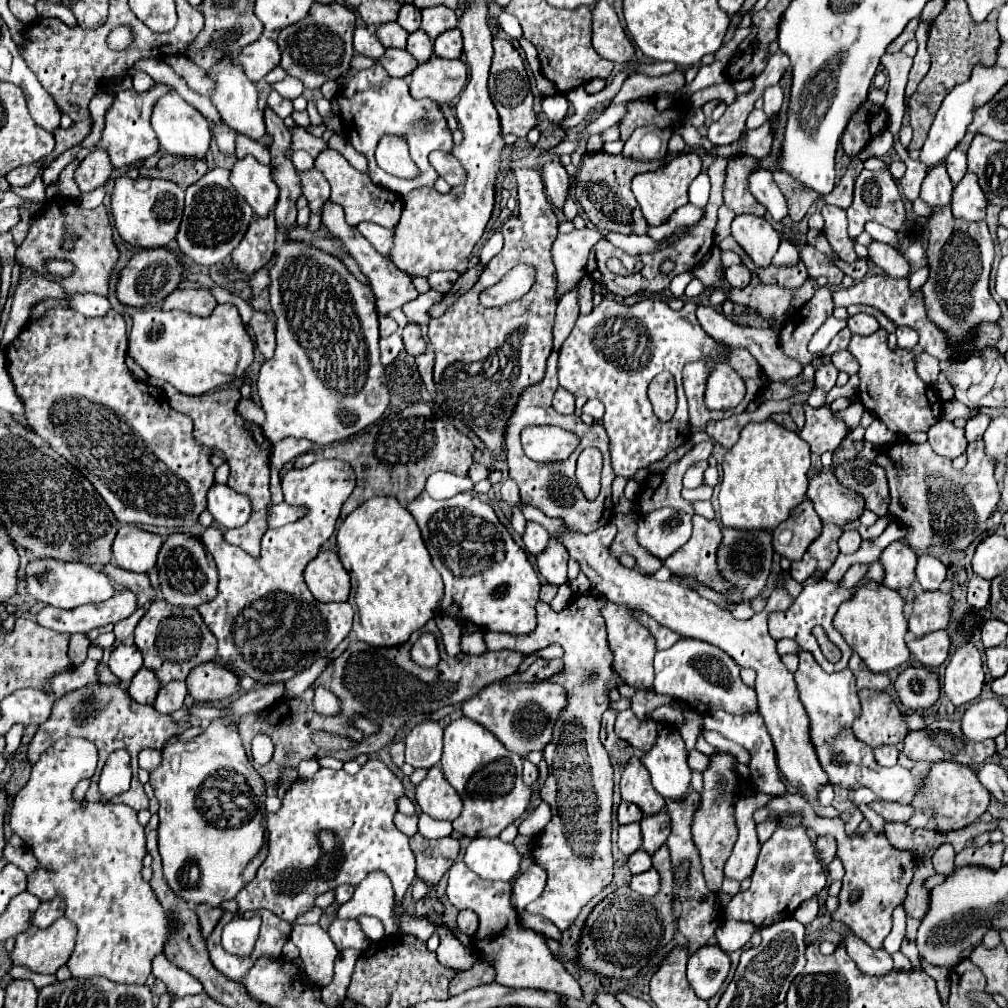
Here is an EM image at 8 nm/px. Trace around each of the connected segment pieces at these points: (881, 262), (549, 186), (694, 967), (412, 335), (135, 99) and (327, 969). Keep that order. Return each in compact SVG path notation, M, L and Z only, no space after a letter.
M873 242L869 246L869 258L875 266L883 268L891 278L905 278L911 274L911 266L909 262L889 244L881 244L881 242Z
M549 162L543 168L543 180L545 180L545 192L555 208L563 208L567 190L569 190L569 176L565 168L559 162Z
M709 944L689 956L687 980L699 998L709 1000L719 992L721 984L725 982L729 966L729 954L723 952L717 944Z
M409 322L409 324L403 328L403 344L405 344L407 354L411 354L411 356L419 356L419 354L425 352L425 340L423 340L423 336L421 336L419 324Z
M157 84L151 92L145 92L145 94L139 94L139 92L117 92L115 94L115 100L113 104L109 106L107 114L105 114L105 128L101 132L101 140L93 146L93 148L85 148L85 150L79 150L75 160L83 160L89 152L93 150L107 150L109 152L109 160L115 168L121 168L121 166L129 166L133 162L139 162L139 160L145 160L149 156L153 156L159 148L159 142L157 142L157 136L149 124L149 116L151 116L151 104L155 104L155 100L159 96L163 96L163 92L169 92L171 86L167 84Z
M293 924L291 940L299 948L299 957L303 962L305 974L316 986L327 986L333 978L333 960L337 956L337 948L329 934L319 924Z

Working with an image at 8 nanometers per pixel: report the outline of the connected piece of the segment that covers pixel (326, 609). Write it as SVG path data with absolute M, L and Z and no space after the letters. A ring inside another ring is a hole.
M317 460L307 468L301 470L289 470L283 476L283 494L285 502L289 504L303 504L309 508L309 516L295 524L287 524L283 528L267 530L261 538L261 554L259 558L249 556L239 546L229 544L221 530L215 526L209 526L203 534L203 544L211 552L217 568L219 568L219 594L213 602L207 602L199 606L199 612L209 626L209 630L219 640L219 660L227 668L235 668L243 676L251 676L259 684L275 684L275 682L287 682L295 674L309 668L317 658L327 656L333 652L341 640L351 632L353 622L353 608L348 601L333 602L331 606L321 606L311 596L309 588L303 580L305 566L317 556L319 548L329 540L329 536L335 530L335 522L339 518L339 510L343 502L349 498L349 494L355 488L355 472L351 464L343 460Z

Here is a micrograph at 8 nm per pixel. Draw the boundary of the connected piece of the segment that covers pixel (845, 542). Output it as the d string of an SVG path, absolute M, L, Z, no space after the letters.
M843 530L843 536L839 538L839 550L843 554L857 552L859 544L861 544L861 536L859 536L857 530Z

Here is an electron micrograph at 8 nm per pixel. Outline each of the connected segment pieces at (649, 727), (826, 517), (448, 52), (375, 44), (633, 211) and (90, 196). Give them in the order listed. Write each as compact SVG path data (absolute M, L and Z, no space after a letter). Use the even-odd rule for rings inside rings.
M623 710L617 714L615 734L621 740L627 740L641 752L649 752L657 740L657 728L653 720L639 720L631 710Z
M819 472L817 476L809 478L807 498L813 502L823 524L843 526L857 520L865 510L863 496L843 488L833 472Z
M459 28L443 32L443 36L435 40L435 54L441 58L459 58L463 54L463 38Z
M357 26L355 28L353 46L355 46L355 52L359 52L363 56L369 56L373 60L379 60L385 54L385 46L379 42L375 30L367 28L367 26Z
M587 152L581 162L581 170L577 174L577 184L575 184L575 196L581 208L585 210L587 218L601 230L611 230L611 232L621 232L621 230L633 230L633 234L645 234L647 232L647 222L643 220L641 208L635 202L635 196L631 192L631 180L639 172L647 170L657 170L663 166L665 160L633 160L623 154L607 154L607 152Z
M102 185L93 192L84 193L84 197L82 197L82 204L80 205L85 209L94 209L102 204L104 197L105 187Z

